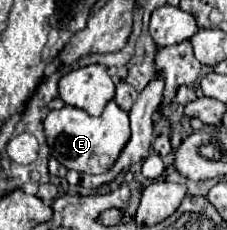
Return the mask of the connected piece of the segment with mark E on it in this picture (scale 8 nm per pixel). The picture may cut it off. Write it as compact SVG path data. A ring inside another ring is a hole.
M109 101L105 111L99 117L89 115L79 107L65 105L63 109L55 109L45 119L45 135L51 155L65 165L67 169L75 169L81 173L105 173L117 161L125 143L129 141L129 115L121 111L115 101Z

